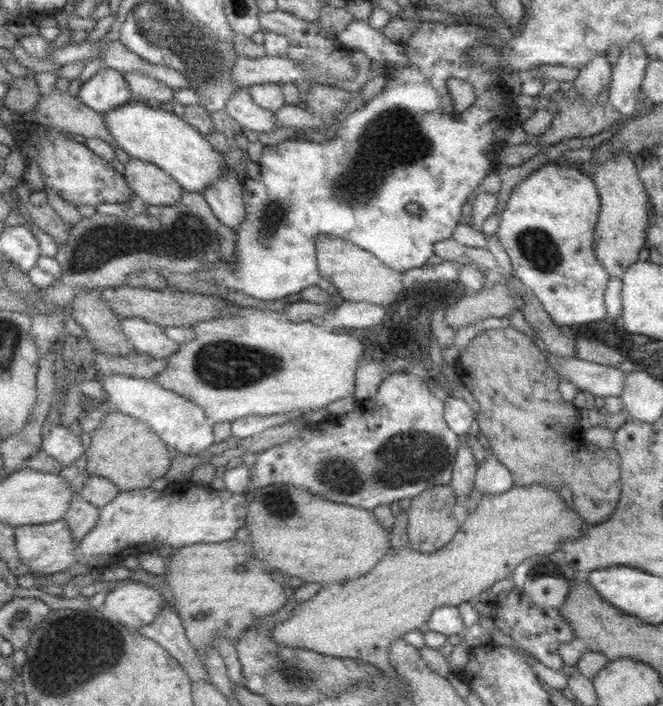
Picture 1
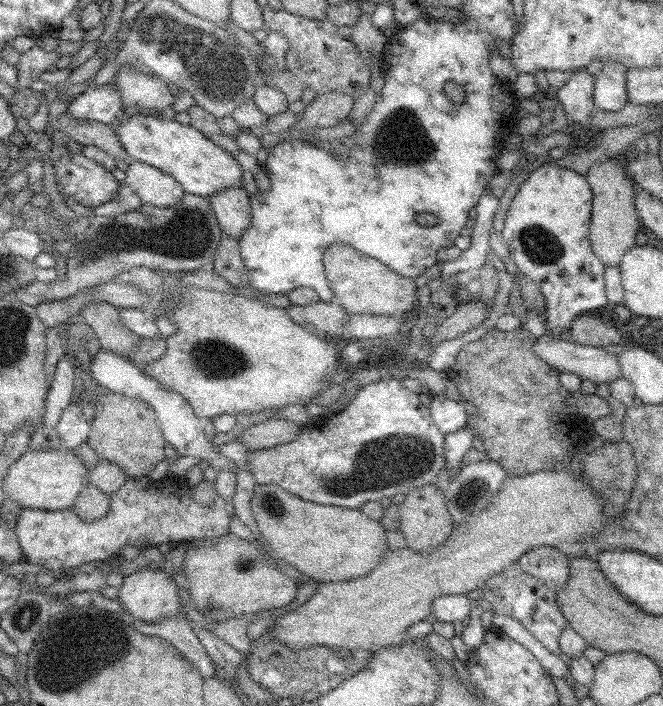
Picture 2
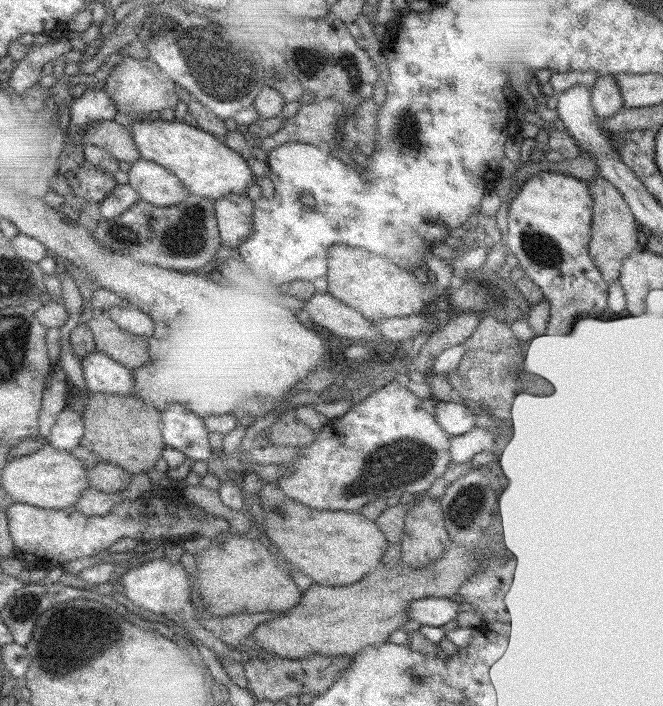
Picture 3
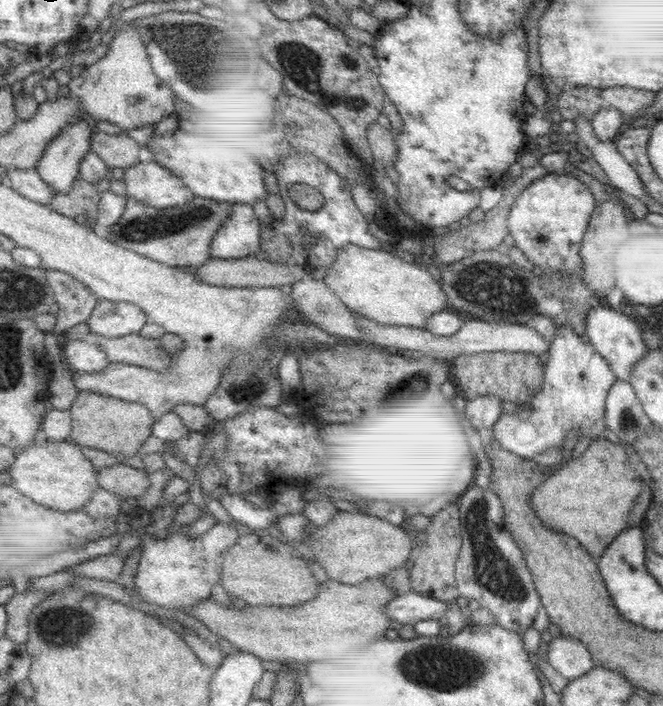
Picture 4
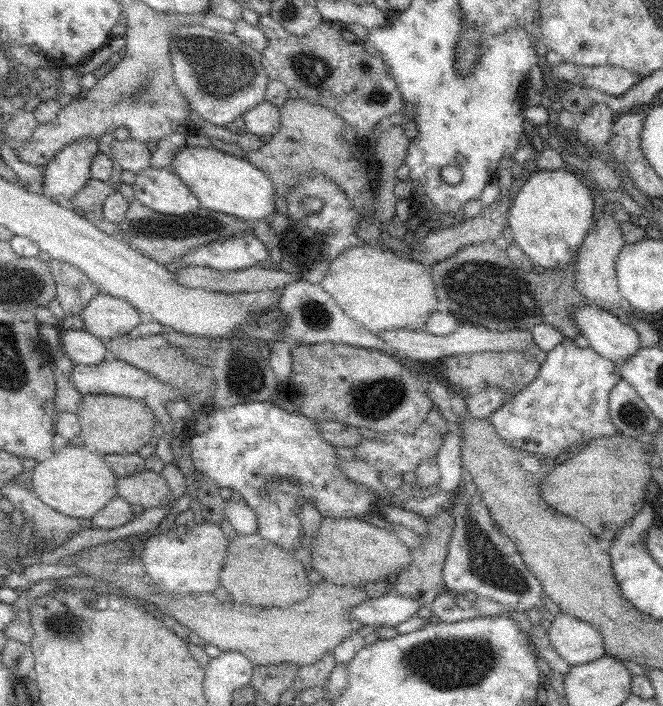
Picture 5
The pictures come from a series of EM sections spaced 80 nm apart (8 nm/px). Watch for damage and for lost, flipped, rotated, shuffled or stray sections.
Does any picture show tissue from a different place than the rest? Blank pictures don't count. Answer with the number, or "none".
none

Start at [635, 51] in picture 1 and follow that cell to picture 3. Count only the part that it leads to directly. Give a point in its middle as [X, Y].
[605, 98]

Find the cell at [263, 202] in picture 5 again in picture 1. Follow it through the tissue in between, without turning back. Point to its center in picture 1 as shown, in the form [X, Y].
[163, 138]

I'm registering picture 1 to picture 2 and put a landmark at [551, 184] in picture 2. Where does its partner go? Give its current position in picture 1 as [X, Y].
[556, 188]

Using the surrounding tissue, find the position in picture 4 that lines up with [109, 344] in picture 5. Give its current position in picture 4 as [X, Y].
[106, 346]

